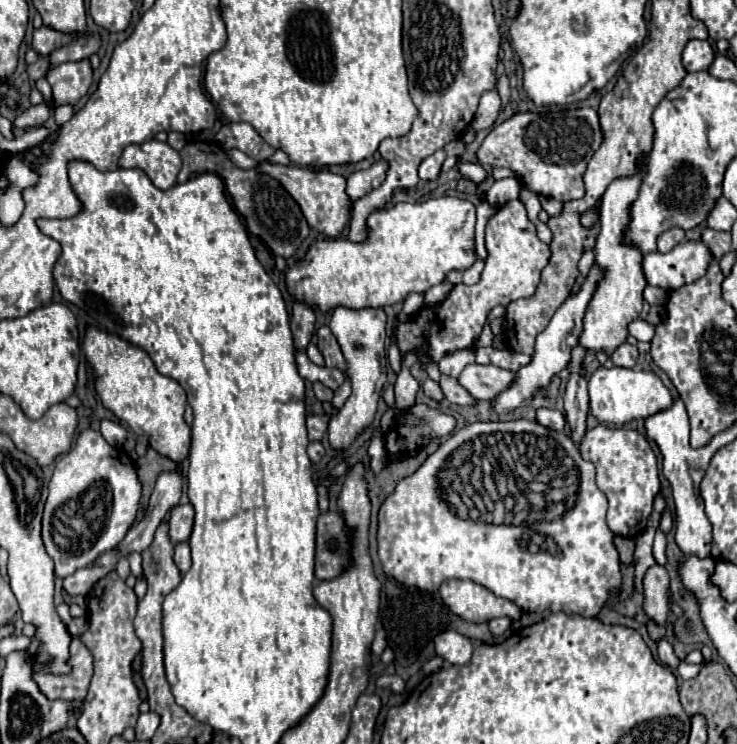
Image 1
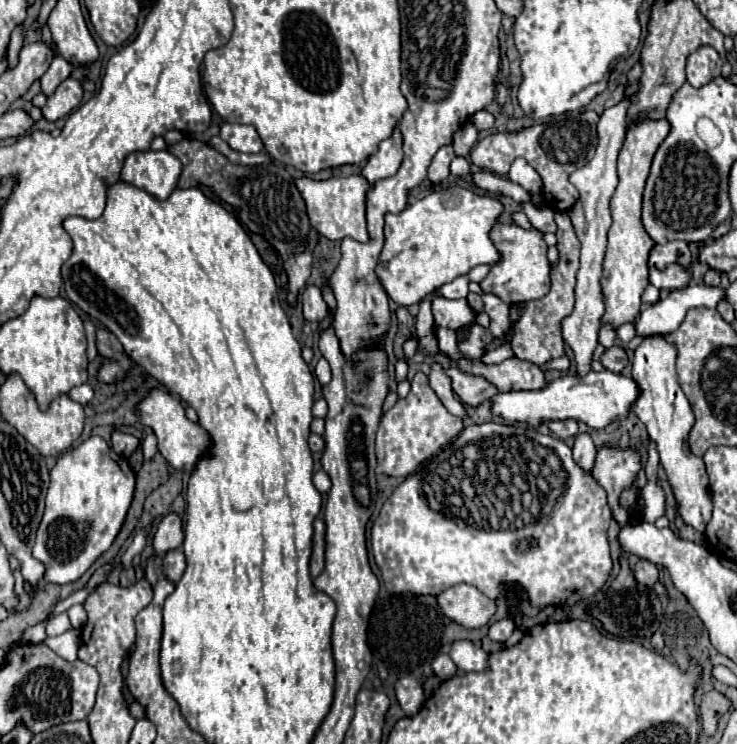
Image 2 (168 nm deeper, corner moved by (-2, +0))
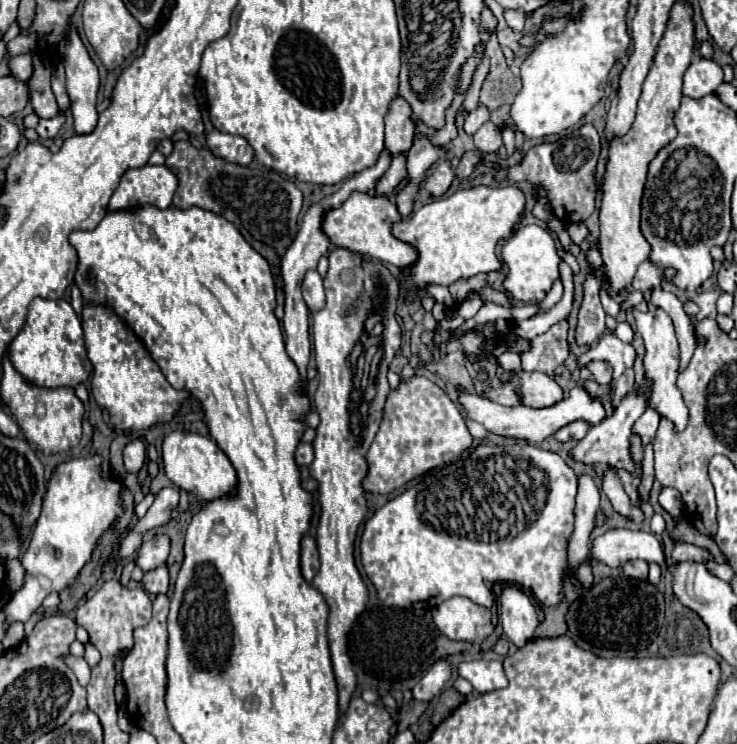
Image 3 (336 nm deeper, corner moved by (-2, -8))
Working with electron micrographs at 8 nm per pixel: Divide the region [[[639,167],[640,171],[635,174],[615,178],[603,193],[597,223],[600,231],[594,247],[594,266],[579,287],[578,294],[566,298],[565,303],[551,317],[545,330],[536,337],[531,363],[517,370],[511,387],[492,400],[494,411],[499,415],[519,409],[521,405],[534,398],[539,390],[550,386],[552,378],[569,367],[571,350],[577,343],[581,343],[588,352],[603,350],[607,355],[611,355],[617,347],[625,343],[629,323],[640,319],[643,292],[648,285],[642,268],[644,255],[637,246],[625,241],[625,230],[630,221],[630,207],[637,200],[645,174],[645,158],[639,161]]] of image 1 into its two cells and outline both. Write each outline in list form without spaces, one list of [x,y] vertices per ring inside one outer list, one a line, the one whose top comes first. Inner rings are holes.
[[[645,158],[639,161],[639,167],[640,171],[635,174],[615,178],[600,199],[597,223],[600,231],[594,247],[594,265],[600,267],[603,274],[587,305],[583,330],[578,338],[578,343],[581,343],[588,352],[603,350],[607,355],[611,355],[617,347],[625,343],[629,323],[640,319],[639,314],[643,309],[643,292],[648,285],[642,268],[644,255],[637,246],[625,241],[625,230],[630,221],[630,207],[637,200],[645,174]]]
[[[596,265],[591,267],[589,275],[586,275],[585,282],[578,289],[578,294],[569,295],[565,303],[556,310],[548,326],[536,337],[531,363],[517,370],[516,378],[511,387],[499,394],[497,399],[492,400],[496,413],[503,415],[509,413],[509,411],[519,409],[521,405],[534,398],[539,390],[544,390],[550,386],[549,384],[555,375],[559,375],[561,370],[569,367],[571,350],[578,343],[578,338],[580,338],[583,330],[583,318],[587,305],[593,297],[593,291],[596,290],[597,282],[600,282],[602,274],[600,267]]]

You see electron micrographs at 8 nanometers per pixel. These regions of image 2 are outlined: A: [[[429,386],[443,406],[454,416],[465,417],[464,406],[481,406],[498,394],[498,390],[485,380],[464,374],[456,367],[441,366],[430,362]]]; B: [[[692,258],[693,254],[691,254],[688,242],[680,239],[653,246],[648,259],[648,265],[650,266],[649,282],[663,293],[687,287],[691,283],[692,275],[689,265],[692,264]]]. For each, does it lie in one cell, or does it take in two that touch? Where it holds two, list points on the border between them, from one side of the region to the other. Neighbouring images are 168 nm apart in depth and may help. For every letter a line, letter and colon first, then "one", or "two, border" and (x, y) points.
A: two, border (443, 366), (442, 370), (450, 380), (452, 391), (465, 405)
B: two, border (688, 266), (678, 261), (673, 261), (661, 268), (650, 267)

